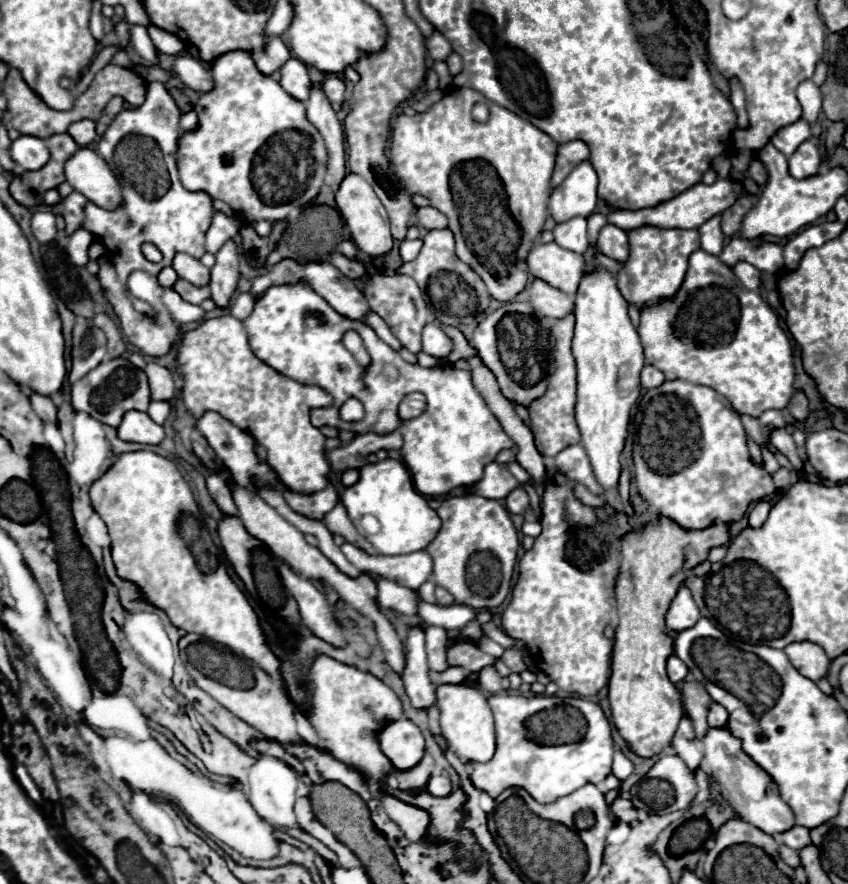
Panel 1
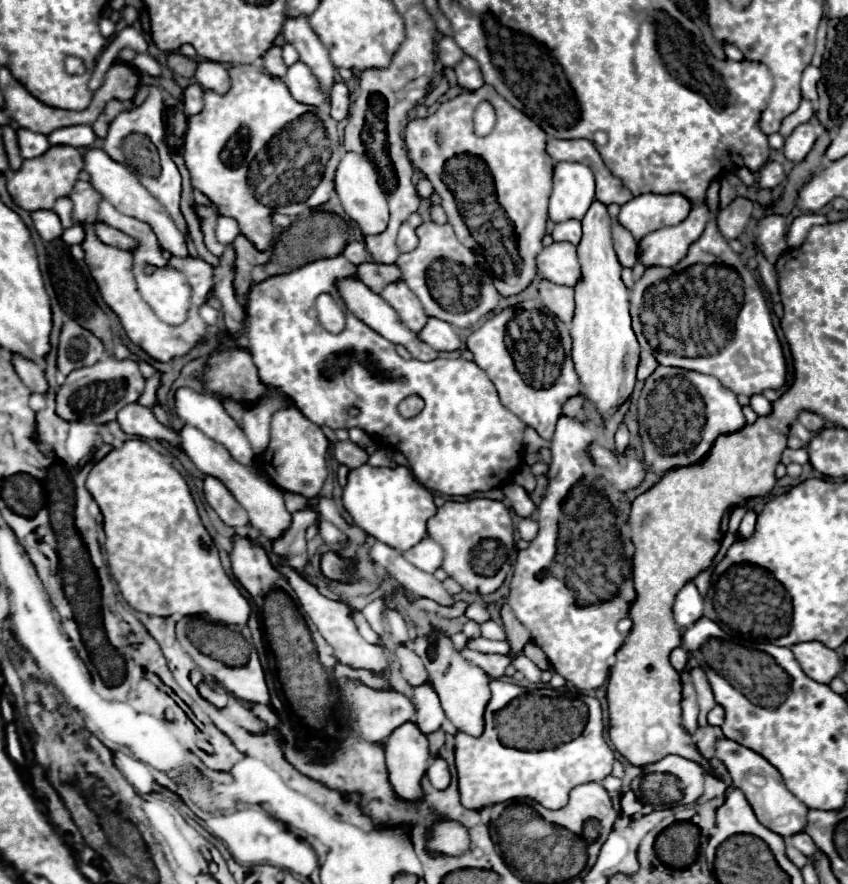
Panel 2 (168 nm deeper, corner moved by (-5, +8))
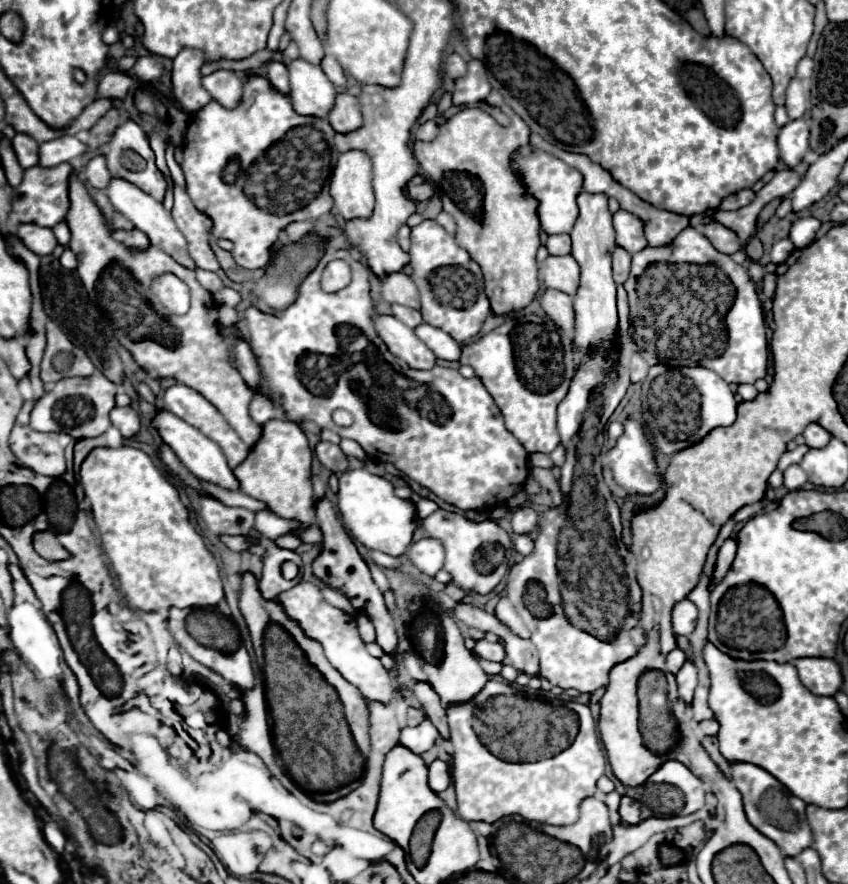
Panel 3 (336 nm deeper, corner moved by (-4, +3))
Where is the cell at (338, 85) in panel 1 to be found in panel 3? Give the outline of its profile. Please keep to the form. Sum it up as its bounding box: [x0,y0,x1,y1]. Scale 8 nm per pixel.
[327,93,361,133]

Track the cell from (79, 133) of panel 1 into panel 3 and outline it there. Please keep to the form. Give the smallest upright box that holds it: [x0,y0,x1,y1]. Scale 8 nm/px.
[39,135,87,167]

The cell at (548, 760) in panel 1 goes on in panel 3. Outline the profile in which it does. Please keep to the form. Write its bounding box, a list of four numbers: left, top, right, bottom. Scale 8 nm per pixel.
[447,677,607,825]

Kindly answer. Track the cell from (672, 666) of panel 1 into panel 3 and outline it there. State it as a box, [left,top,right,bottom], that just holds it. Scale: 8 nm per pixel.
[665,649,687,675]

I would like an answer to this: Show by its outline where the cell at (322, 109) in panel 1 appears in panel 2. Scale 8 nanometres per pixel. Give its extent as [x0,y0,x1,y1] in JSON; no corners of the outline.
[282,14,336,92]

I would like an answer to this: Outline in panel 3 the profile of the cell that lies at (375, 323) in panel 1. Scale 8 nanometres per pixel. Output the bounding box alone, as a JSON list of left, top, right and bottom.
[415,323,461,361]

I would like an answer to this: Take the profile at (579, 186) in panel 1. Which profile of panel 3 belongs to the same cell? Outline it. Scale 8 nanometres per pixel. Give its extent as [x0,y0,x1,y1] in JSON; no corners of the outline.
[513,145,583,235]

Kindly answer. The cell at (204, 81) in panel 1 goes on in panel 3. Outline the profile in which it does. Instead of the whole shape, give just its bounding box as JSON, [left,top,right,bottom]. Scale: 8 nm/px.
[203,69,243,109]

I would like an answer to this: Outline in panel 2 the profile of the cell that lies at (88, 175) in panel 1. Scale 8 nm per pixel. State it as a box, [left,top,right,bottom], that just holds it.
[84,148,188,256]

